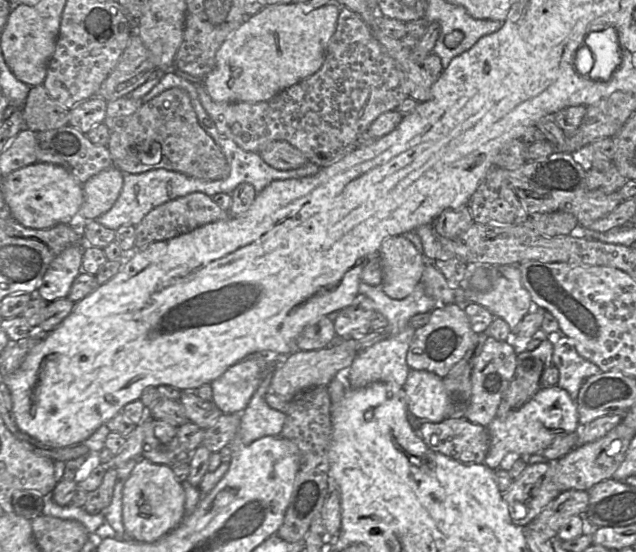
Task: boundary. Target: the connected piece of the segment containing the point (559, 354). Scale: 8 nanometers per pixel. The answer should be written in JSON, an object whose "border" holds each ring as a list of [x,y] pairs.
{"border":[[[563,334],[553,338],[552,364],[559,371],[557,386],[567,391],[573,400],[577,399],[583,380],[601,372],[596,364],[582,357],[574,341]]]}

